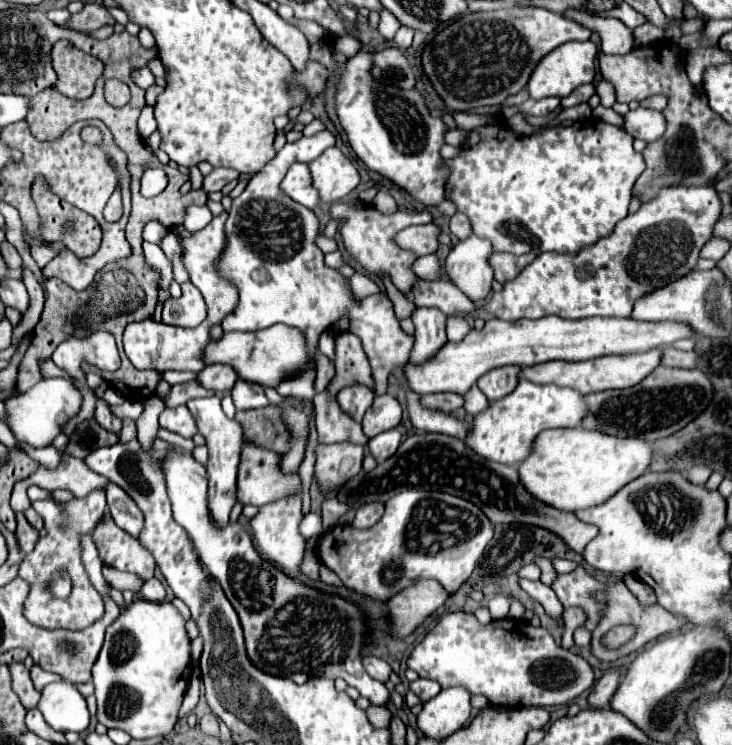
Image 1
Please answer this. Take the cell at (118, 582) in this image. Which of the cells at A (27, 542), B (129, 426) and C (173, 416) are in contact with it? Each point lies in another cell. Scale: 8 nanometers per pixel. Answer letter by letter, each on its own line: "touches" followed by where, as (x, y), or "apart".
A: apart
B: apart
C: apart

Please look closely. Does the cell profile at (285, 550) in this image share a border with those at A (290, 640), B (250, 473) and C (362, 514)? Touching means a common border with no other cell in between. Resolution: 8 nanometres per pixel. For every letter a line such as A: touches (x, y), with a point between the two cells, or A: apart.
A: touches (269, 560)
B: touches (279, 499)
C: apart

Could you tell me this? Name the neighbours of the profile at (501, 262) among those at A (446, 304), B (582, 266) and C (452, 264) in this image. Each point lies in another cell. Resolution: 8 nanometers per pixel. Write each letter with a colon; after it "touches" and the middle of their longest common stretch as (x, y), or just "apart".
A: apart
B: touches (521, 270)
C: touches (491, 265)

